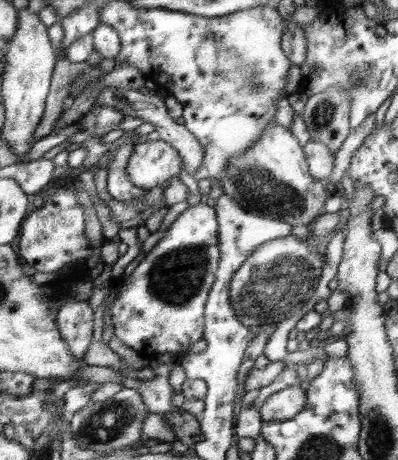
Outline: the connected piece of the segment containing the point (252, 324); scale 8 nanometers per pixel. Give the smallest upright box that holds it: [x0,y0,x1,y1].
[229,207,347,330]

